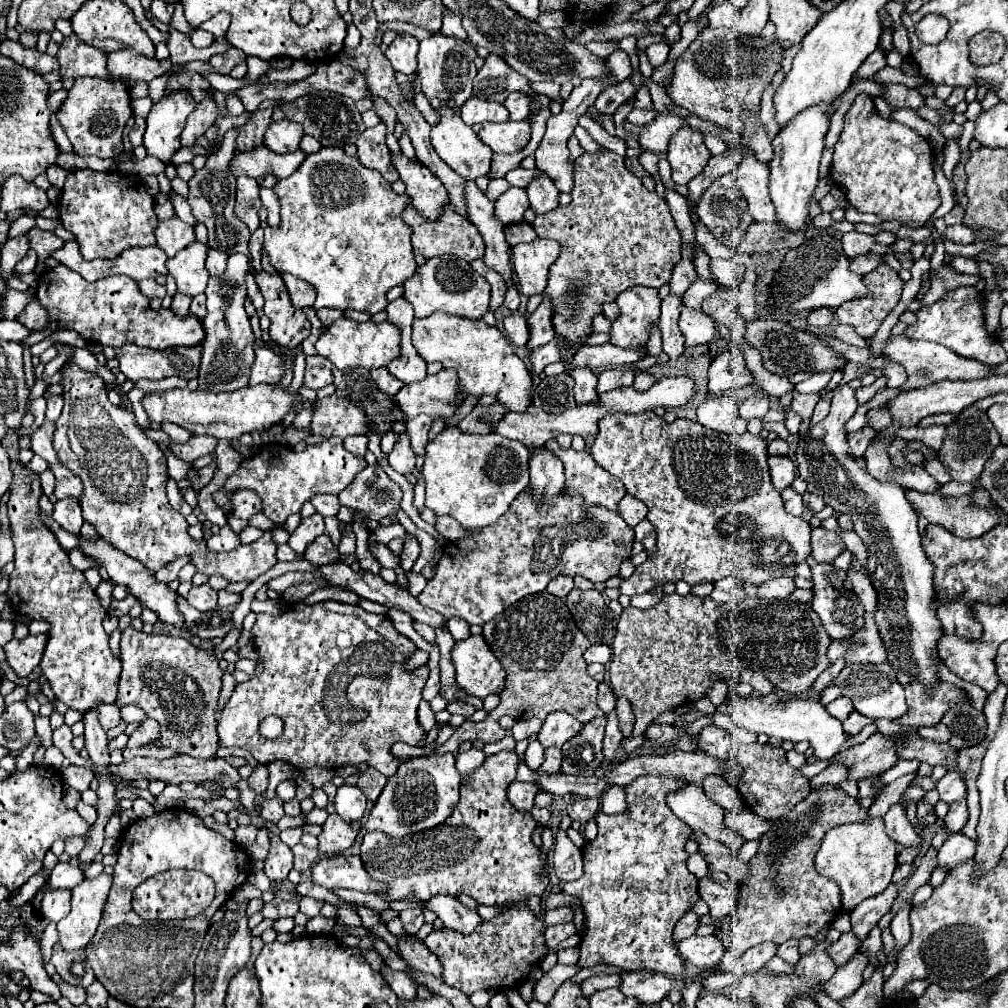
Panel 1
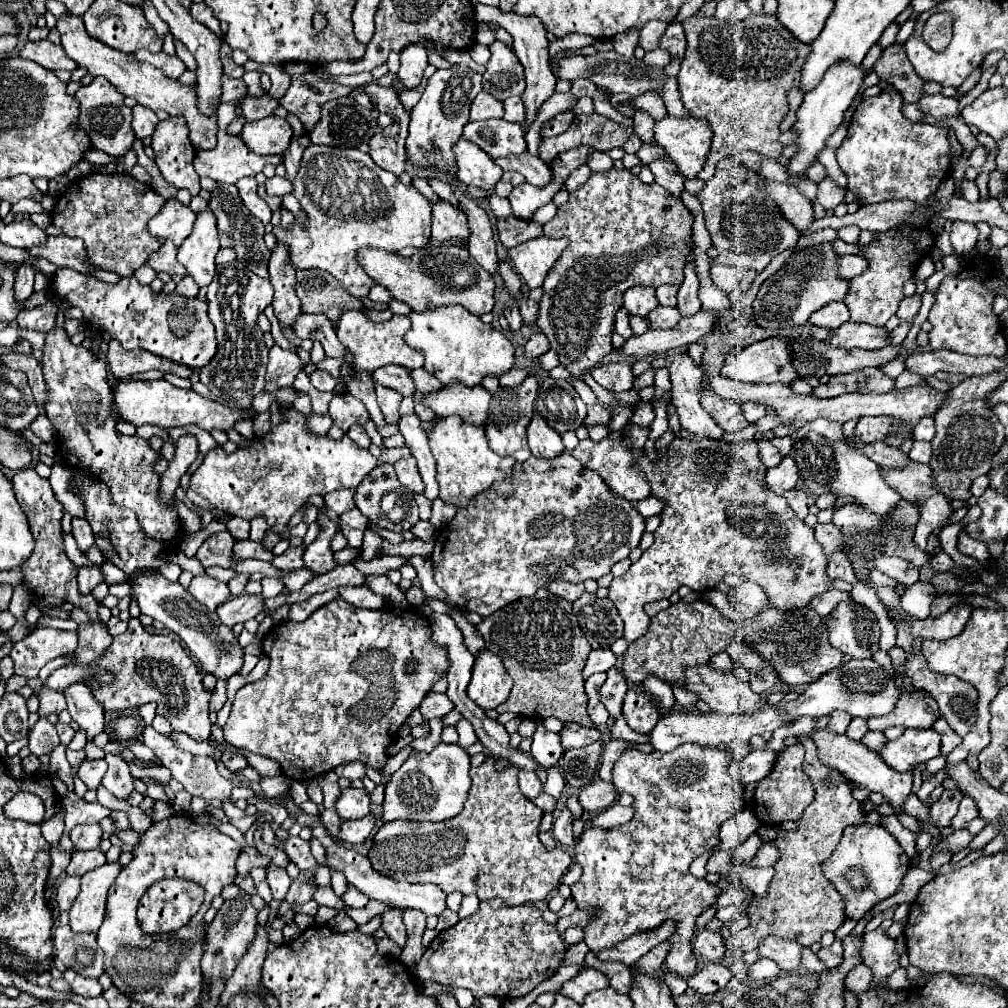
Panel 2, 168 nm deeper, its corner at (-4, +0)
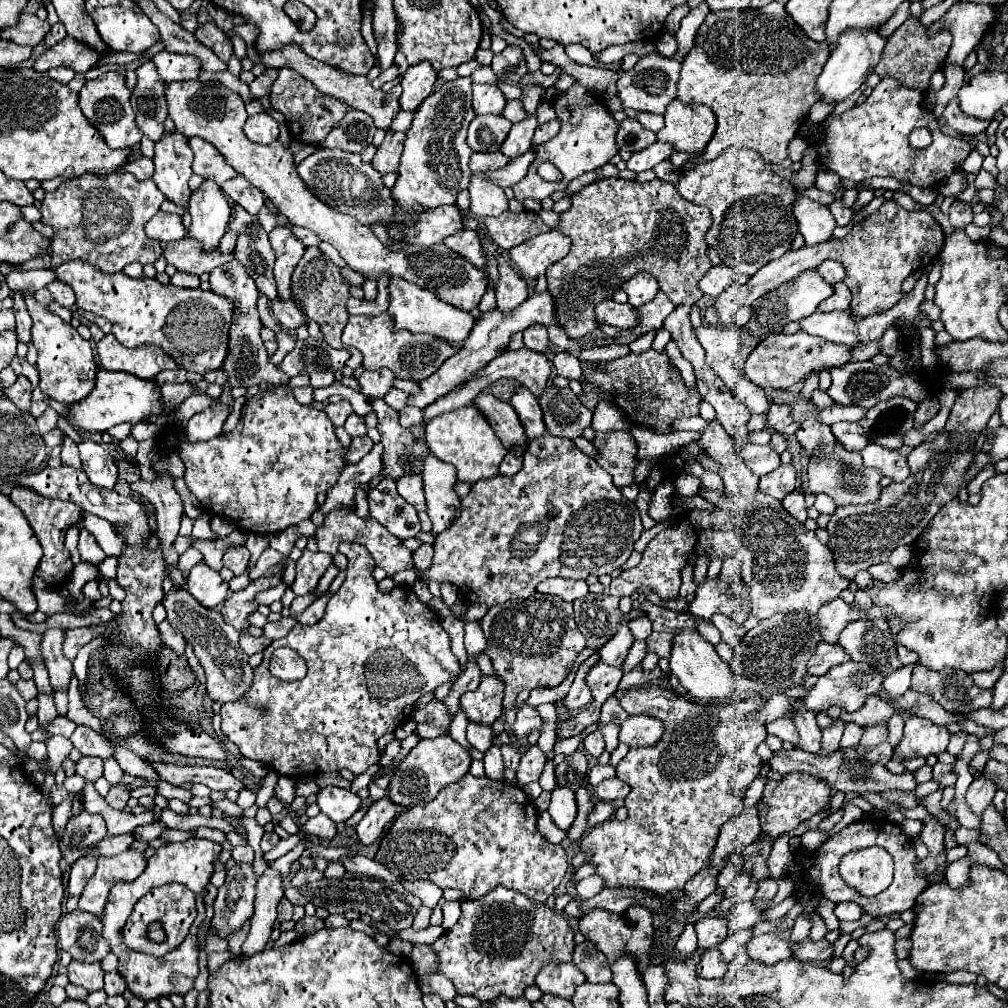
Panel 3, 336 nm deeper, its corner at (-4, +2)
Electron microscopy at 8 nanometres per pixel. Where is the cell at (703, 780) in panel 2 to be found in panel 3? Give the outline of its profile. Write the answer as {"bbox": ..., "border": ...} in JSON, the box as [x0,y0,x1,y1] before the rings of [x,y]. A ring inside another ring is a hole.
{"bbox":[579,684,767,902],"border":[[[649,684],[627,690],[619,704],[629,716],[643,714],[659,718],[665,724],[667,734],[655,746],[630,748],[617,764],[616,777],[631,786],[631,792],[625,798],[629,816],[623,822],[613,822],[611,818],[607,824],[603,822],[591,828],[579,842],[579,850],[589,854],[587,862],[595,868],[595,874],[603,878],[605,888],[637,888],[651,892],[655,898],[665,902],[671,894],[681,892],[691,876],[707,868],[721,826],[743,810],[745,792],[761,770],[761,758],[755,750],[767,736],[763,724],[749,722],[745,716],[761,708],[763,700],[761,696],[755,696],[741,702],[701,704],[677,696],[669,688]]]}

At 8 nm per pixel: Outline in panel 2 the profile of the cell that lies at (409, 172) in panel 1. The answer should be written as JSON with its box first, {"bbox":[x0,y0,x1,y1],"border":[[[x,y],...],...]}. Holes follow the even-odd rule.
{"bbox":[431,200,469,248],"border":[[[445,200],[431,204],[433,208],[433,240],[439,242],[449,242],[449,240],[459,240],[459,246],[467,248],[469,240],[469,228],[467,228],[467,216],[461,210],[455,210],[451,204]]]}

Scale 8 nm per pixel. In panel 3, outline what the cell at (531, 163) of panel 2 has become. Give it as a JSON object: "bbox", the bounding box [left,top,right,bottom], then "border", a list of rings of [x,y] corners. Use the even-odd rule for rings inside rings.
{"bbox":[471,152,507,172],"border":[[[475,152],[471,156],[471,170],[477,172],[477,170],[497,170],[497,168],[503,168],[507,162],[507,156],[503,156],[503,152]]]}

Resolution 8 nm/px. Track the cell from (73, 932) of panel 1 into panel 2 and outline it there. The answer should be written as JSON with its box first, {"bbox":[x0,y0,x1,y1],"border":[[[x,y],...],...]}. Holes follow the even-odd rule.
{"bbox":[69,862,121,932],"border":[[[111,862],[97,866],[83,874],[81,878],[81,892],[71,906],[71,920],[69,926],[75,932],[97,932],[103,916],[105,916],[105,902],[107,902],[107,892],[113,880],[119,876],[121,864]]]}

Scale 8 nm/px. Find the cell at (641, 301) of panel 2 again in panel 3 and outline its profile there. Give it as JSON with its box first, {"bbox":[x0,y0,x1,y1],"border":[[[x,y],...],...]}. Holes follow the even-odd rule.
{"bbox":[623,272,659,308],"border":[[[639,272],[635,278],[631,278],[623,284],[623,290],[629,296],[629,304],[639,308],[645,302],[649,302],[651,298],[655,298],[655,294],[659,292],[659,286],[657,286],[657,280],[653,276],[649,276],[649,272]]]}

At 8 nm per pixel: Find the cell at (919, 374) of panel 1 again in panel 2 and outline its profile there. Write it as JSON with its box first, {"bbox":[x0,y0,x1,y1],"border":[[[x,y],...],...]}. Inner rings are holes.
{"bbox":[825,322,889,350],"border":[[[843,322],[839,328],[829,332],[825,342],[845,350],[855,350],[855,348],[877,350],[889,344],[885,328],[873,328],[873,326],[855,324],[855,322]]]}

